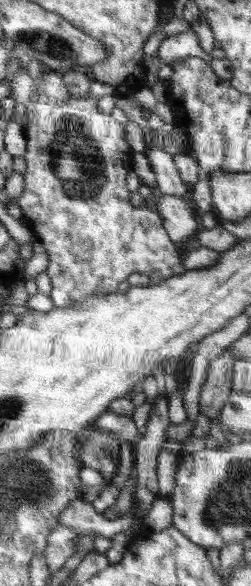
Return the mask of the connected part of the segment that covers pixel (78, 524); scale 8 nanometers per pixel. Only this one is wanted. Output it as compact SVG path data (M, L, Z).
M79 497L69 502L65 511L61 512L58 522L72 529L77 535L99 535L113 538L117 533L124 532L132 527L132 510L116 519L107 519L98 513L89 502Z

